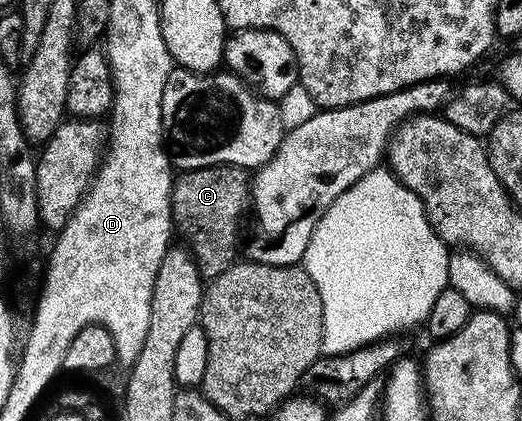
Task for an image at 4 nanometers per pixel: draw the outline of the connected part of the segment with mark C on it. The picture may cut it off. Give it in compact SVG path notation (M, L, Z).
M213 165L187 169L173 178L170 186L170 211L173 224L186 236L185 244L198 265L203 279L228 270L240 253L238 224L252 205L252 173L238 165Z

